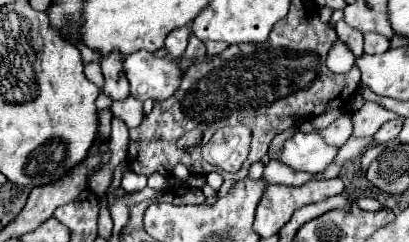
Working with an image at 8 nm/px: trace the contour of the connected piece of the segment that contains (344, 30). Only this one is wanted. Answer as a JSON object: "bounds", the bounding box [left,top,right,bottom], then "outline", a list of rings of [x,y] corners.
{"bounds":[336,21,364,57],"outline":[[[338,21],[336,23],[336,33],[338,37],[342,39],[342,43],[354,53],[354,57],[360,57],[364,51],[362,51],[362,33],[350,25],[346,25],[344,21]]]}

